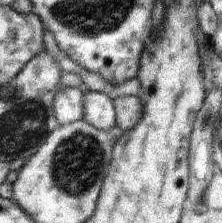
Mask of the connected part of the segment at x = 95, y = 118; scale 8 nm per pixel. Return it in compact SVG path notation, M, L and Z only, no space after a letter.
M84 90L83 119L96 129L108 131L115 126L113 99L106 93Z

